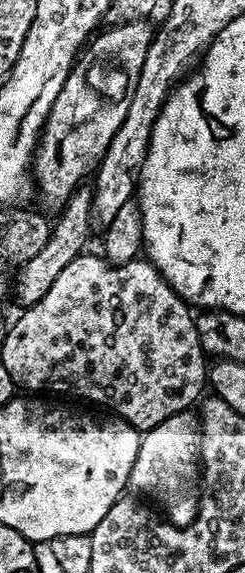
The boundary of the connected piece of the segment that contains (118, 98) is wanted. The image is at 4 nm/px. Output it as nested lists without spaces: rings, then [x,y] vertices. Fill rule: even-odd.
[[[145,18],[127,20],[124,24],[106,27],[106,32],[98,31],[88,47],[78,55],[67,82],[63,82],[63,90],[59,90],[59,98],[55,98],[55,106],[51,106],[47,114],[31,165],[39,200],[47,207],[57,210],[67,203],[69,196],[82,187],[84,180],[81,179],[85,175],[88,177],[100,164],[107,146],[111,146],[111,138],[115,138],[115,130],[123,126],[123,118],[127,118],[127,110],[131,107],[131,94],[135,94],[135,82],[139,82],[139,70],[143,70],[143,58],[147,58],[147,50],[153,41],[155,28],[149,22]]]

